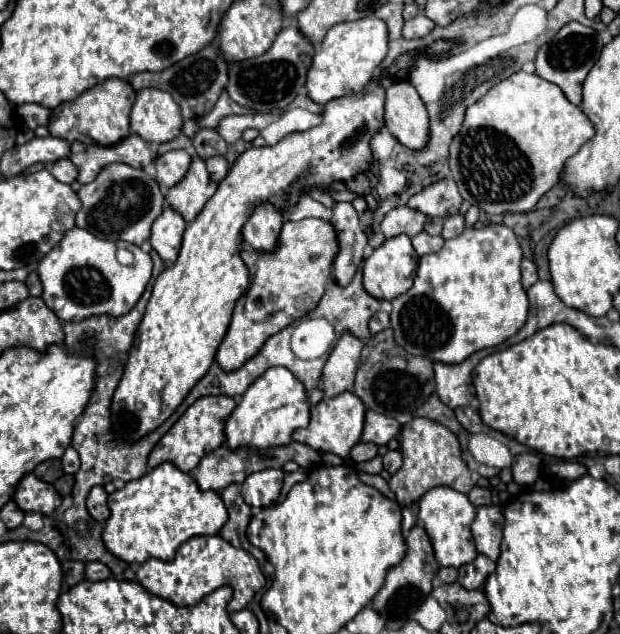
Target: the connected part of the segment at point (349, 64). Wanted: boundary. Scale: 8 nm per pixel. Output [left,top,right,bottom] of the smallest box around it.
[307,16,387,104]

